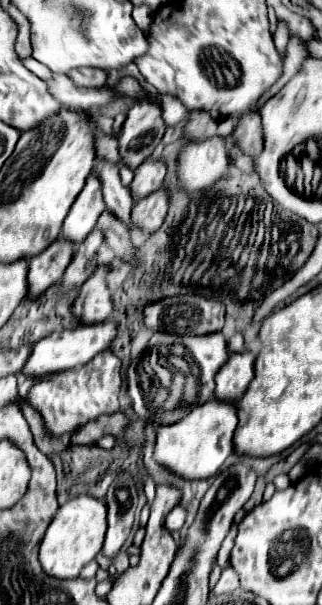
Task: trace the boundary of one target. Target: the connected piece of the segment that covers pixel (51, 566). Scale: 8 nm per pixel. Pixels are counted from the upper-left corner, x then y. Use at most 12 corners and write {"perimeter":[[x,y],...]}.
{"perimeter":[[106,502],[58,508],[40,544],[54,578],[78,578],[106,534]]}

